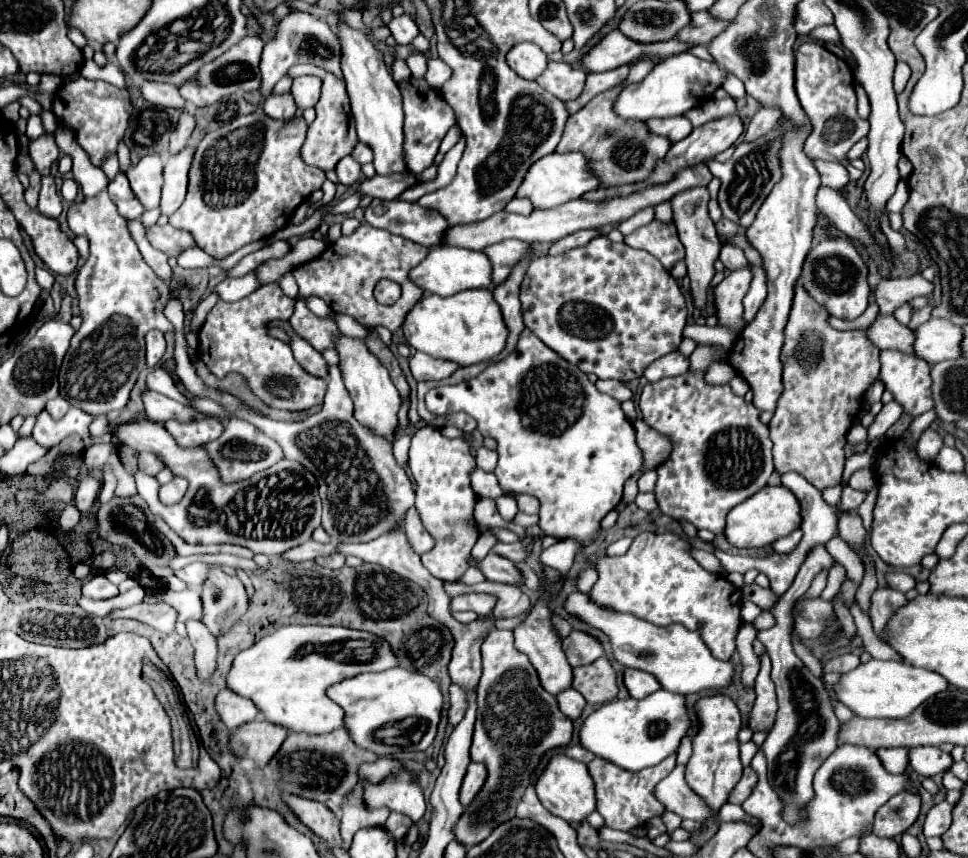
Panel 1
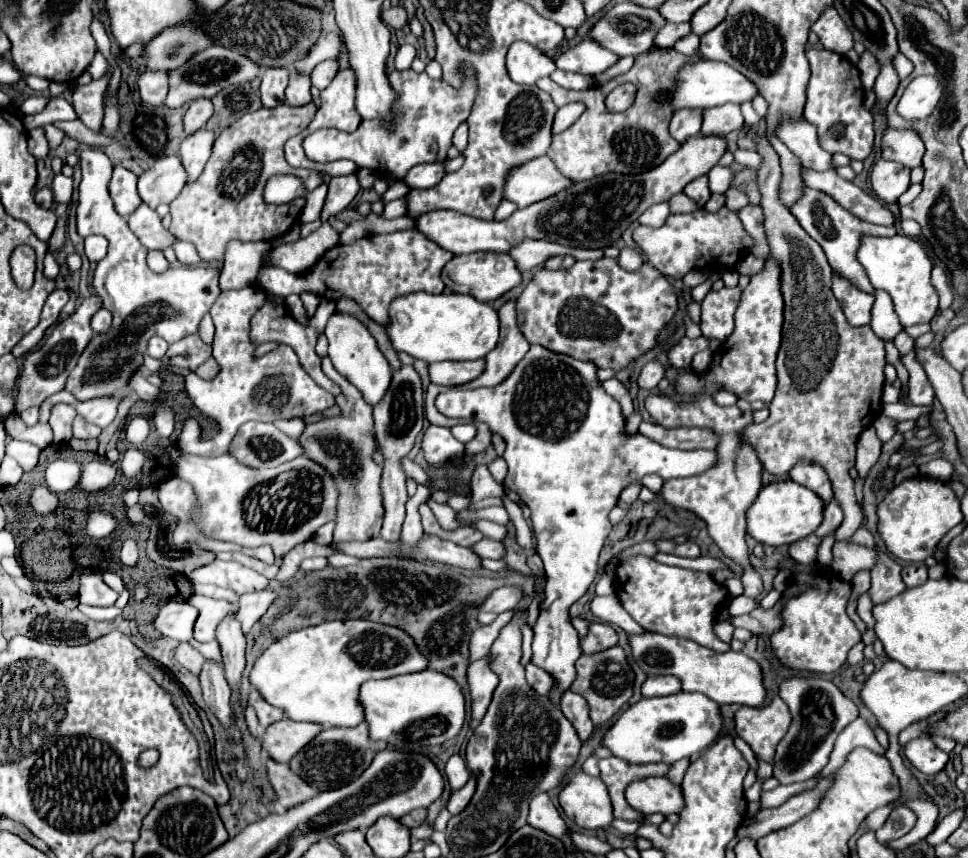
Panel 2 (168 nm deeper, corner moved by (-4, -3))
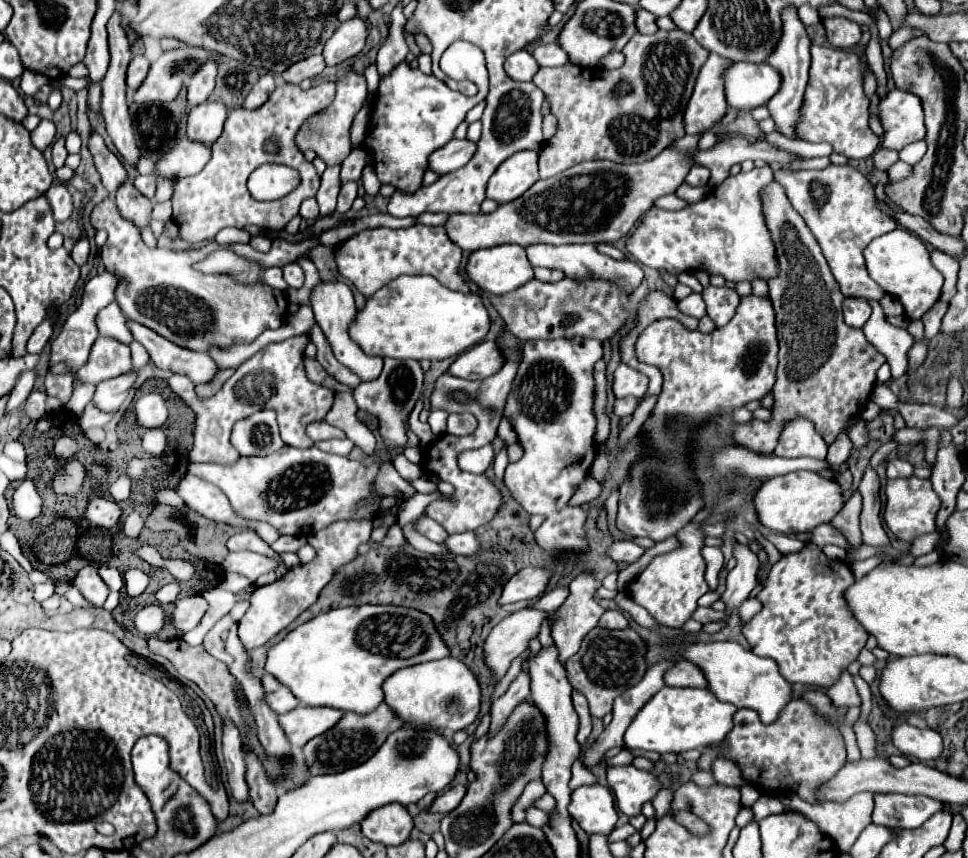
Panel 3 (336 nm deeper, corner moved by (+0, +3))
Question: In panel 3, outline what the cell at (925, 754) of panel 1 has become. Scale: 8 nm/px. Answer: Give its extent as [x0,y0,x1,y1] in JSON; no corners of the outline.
[892,723,942,761]

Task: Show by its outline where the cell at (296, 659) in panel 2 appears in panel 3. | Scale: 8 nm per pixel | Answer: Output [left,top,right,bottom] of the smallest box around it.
[266,605,450,713]

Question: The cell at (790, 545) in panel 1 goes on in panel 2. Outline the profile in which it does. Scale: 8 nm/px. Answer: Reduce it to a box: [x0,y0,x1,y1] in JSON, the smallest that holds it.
[790,533,820,563]

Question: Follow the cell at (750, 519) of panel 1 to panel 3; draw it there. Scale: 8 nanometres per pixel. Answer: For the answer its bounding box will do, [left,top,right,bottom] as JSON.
[756,471,844,535]

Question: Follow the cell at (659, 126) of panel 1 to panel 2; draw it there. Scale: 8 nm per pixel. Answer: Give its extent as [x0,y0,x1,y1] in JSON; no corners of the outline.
[670,109,702,143]

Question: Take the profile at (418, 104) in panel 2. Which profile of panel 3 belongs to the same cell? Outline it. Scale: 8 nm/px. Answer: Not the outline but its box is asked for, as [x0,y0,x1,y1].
[364,61,488,195]

